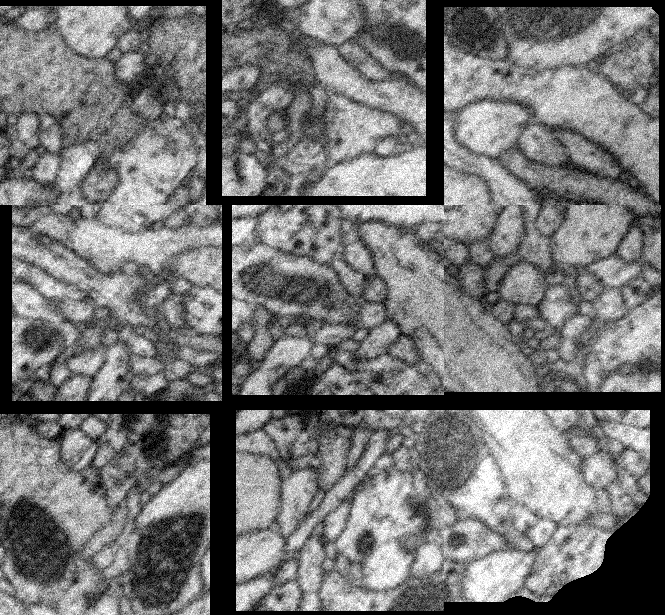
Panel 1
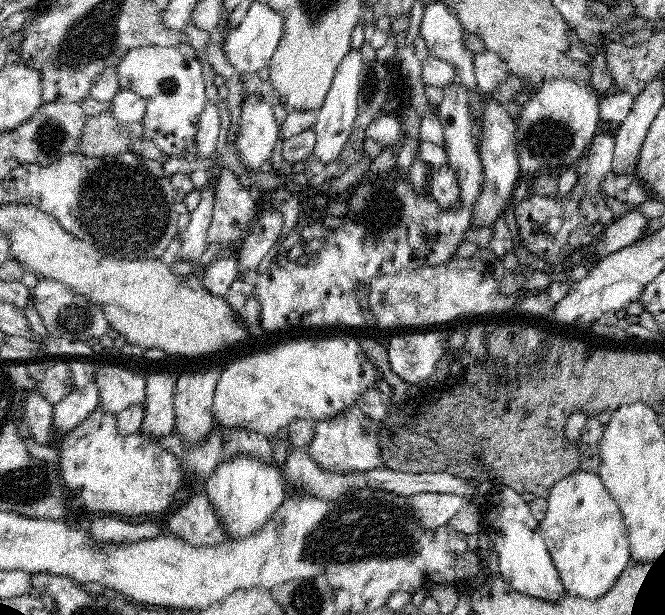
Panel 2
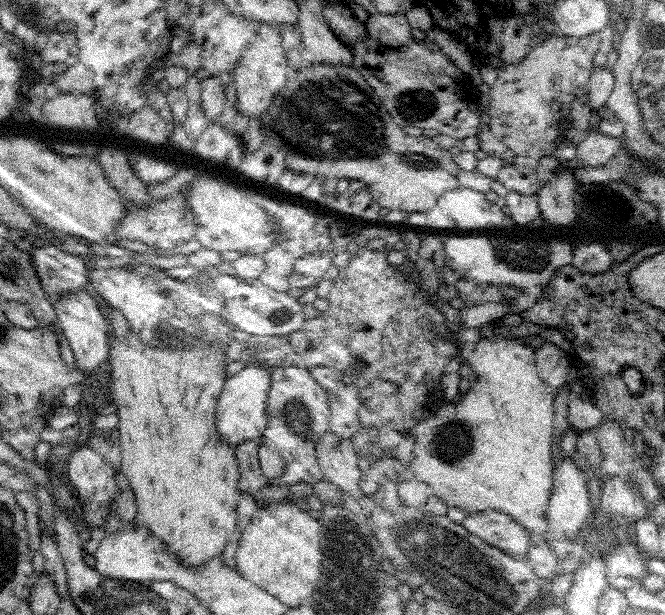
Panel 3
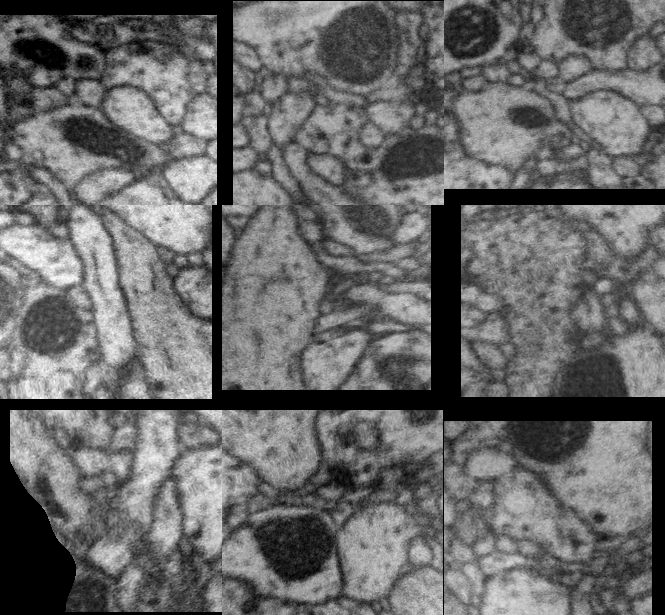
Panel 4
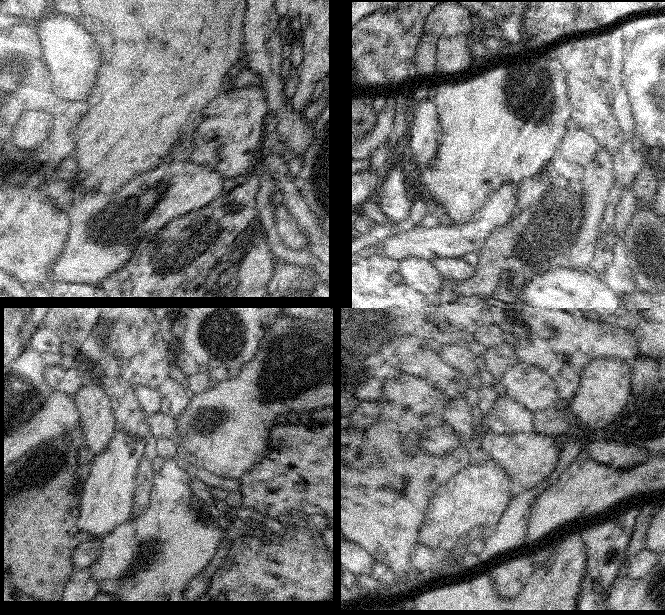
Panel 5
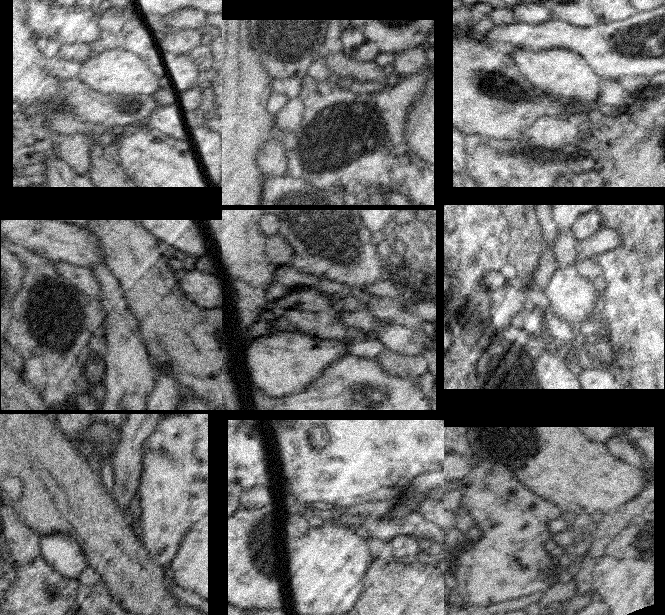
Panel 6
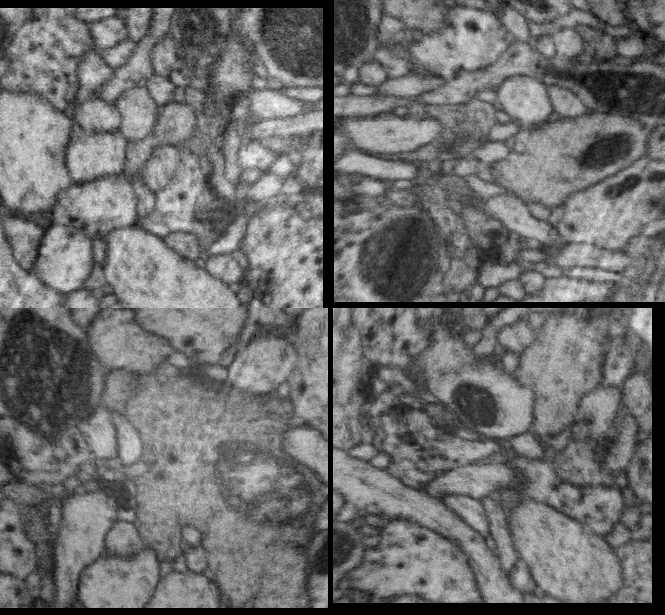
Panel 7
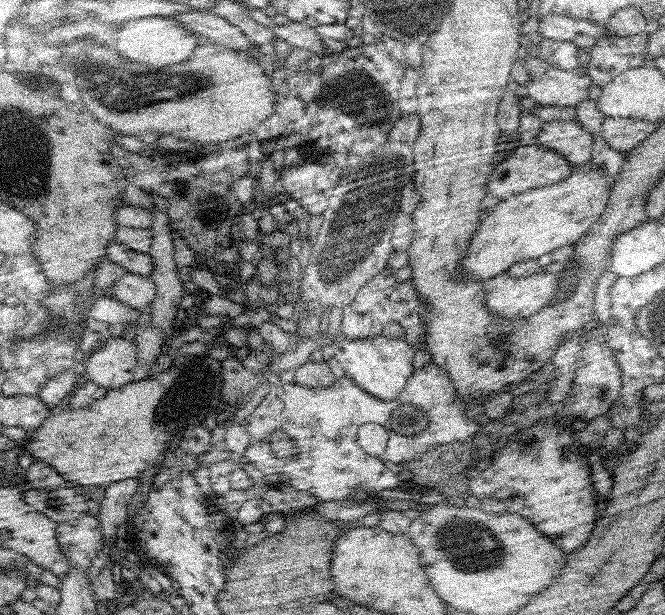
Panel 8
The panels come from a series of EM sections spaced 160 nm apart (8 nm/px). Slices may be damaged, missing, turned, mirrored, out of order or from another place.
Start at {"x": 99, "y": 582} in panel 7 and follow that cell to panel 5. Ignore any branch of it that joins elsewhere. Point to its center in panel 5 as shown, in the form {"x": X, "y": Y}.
{"x": 103, "y": 229}

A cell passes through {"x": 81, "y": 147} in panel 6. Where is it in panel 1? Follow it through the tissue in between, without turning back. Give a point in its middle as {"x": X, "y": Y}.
{"x": 536, "y": 143}

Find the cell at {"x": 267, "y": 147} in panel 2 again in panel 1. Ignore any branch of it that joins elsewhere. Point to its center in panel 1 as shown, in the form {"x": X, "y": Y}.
{"x": 297, "y": 489}

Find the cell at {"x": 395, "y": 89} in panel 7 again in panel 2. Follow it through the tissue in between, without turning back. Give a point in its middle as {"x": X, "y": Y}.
{"x": 209, "y": 131}

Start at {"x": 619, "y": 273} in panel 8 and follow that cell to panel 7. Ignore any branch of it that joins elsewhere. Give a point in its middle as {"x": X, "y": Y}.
{"x": 65, "y": 261}

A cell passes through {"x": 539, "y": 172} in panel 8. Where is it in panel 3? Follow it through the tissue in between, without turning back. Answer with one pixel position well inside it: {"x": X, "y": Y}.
{"x": 227, "y": 223}

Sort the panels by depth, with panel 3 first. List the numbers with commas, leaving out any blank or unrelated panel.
3, 5, 4, 6, 8, 1, 2, 7

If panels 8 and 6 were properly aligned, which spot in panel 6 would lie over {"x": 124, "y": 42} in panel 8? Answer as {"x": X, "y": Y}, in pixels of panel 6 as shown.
{"x": 582, "y": 58}

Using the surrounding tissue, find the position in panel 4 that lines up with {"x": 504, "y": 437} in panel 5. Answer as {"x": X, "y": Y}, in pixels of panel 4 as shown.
{"x": 242, "y": 150}

